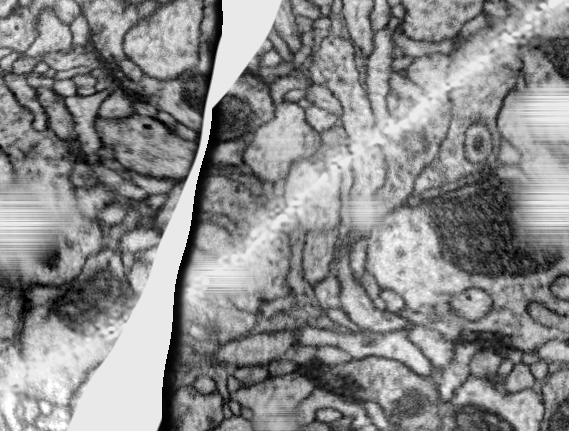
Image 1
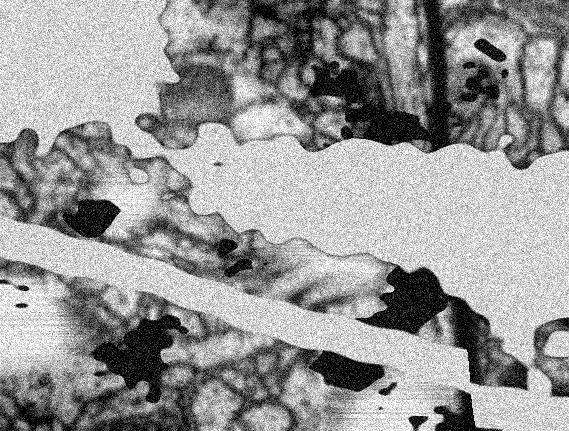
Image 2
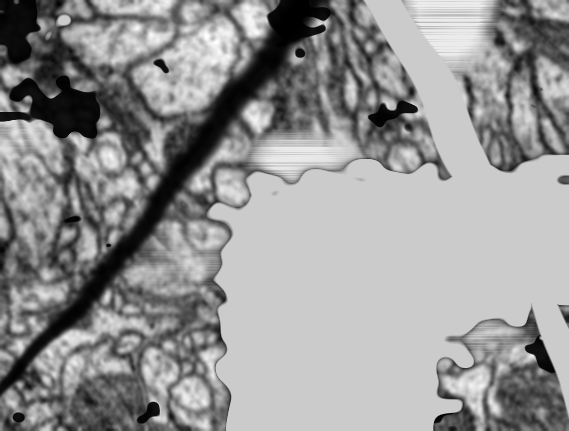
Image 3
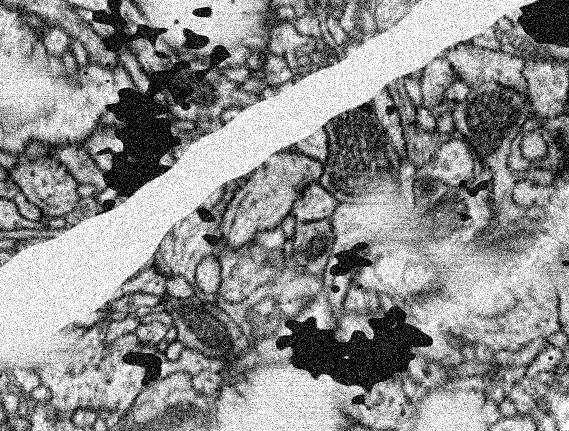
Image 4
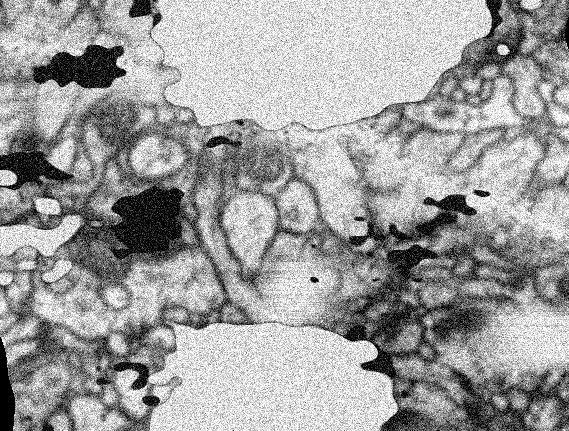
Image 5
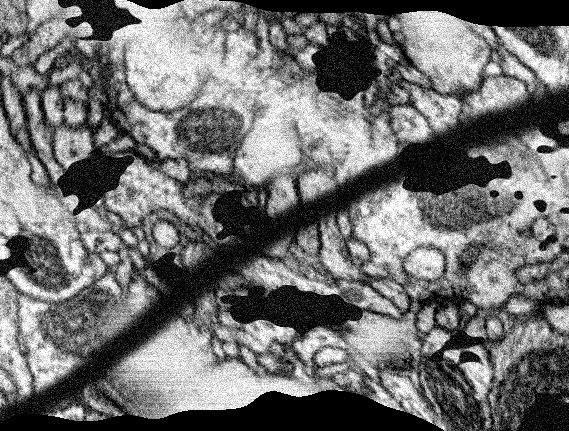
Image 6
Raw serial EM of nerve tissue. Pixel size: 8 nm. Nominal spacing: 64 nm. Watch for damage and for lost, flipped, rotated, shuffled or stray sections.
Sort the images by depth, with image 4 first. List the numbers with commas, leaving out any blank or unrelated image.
4, 5, 2, 3, 1, 6

